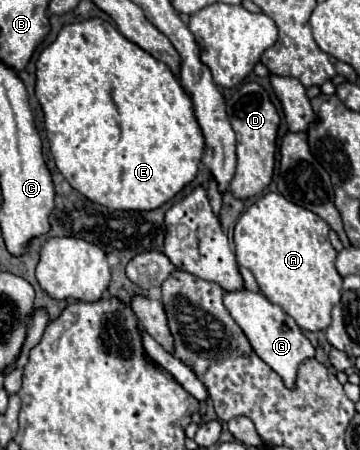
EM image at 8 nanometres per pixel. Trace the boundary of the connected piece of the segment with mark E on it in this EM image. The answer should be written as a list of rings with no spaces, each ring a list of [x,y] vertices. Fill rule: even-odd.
[[[100,17],[64,25],[62,31],[58,33],[56,41],[50,43],[40,53],[40,57],[36,61],[36,99],[38,99],[40,107],[44,109],[46,137],[50,141],[50,151],[54,155],[56,167],[60,169],[60,173],[66,177],[66,181],[76,191],[80,191],[94,203],[102,203],[104,207],[120,209],[120,211],[150,211],[154,207],[160,207],[162,203],[170,201],[178,191],[182,191],[188,183],[192,183],[192,179],[198,173],[198,163],[202,161],[202,155],[204,155],[204,139],[202,139],[202,131],[194,119],[190,97],[182,89],[180,81],[174,77],[174,73],[168,69],[168,65],[154,59],[150,53],[140,49],[136,43],[128,41],[112,23],[108,23]]]

